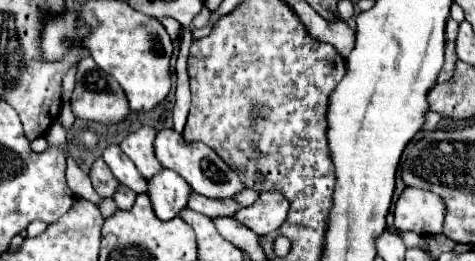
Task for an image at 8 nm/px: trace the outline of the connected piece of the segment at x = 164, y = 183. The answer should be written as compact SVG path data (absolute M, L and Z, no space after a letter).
M162 168L152 180L148 180L148 196L152 208L160 220L170 220L186 206L190 186L172 170Z

